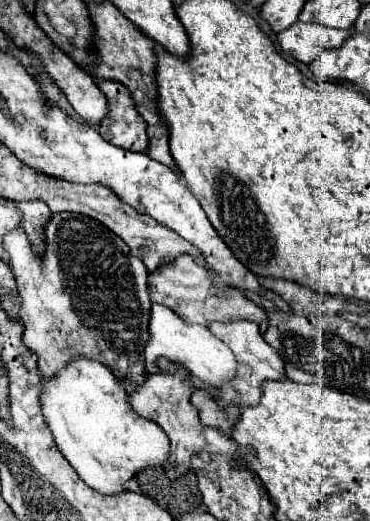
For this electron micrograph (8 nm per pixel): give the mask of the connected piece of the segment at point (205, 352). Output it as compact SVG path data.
M152 302L152 310L150 310L150 340L144 348L144 356L146 356L146 372L148 374L158 374L158 358L166 358L178 366L182 366L188 376L186 382L190 382L196 388L220 388L226 380L230 380L236 374L236 358L232 354L232 350L220 342L206 326L198 326L198 324L188 324L182 318L178 318L178 314L174 314L174 310L154 304Z

